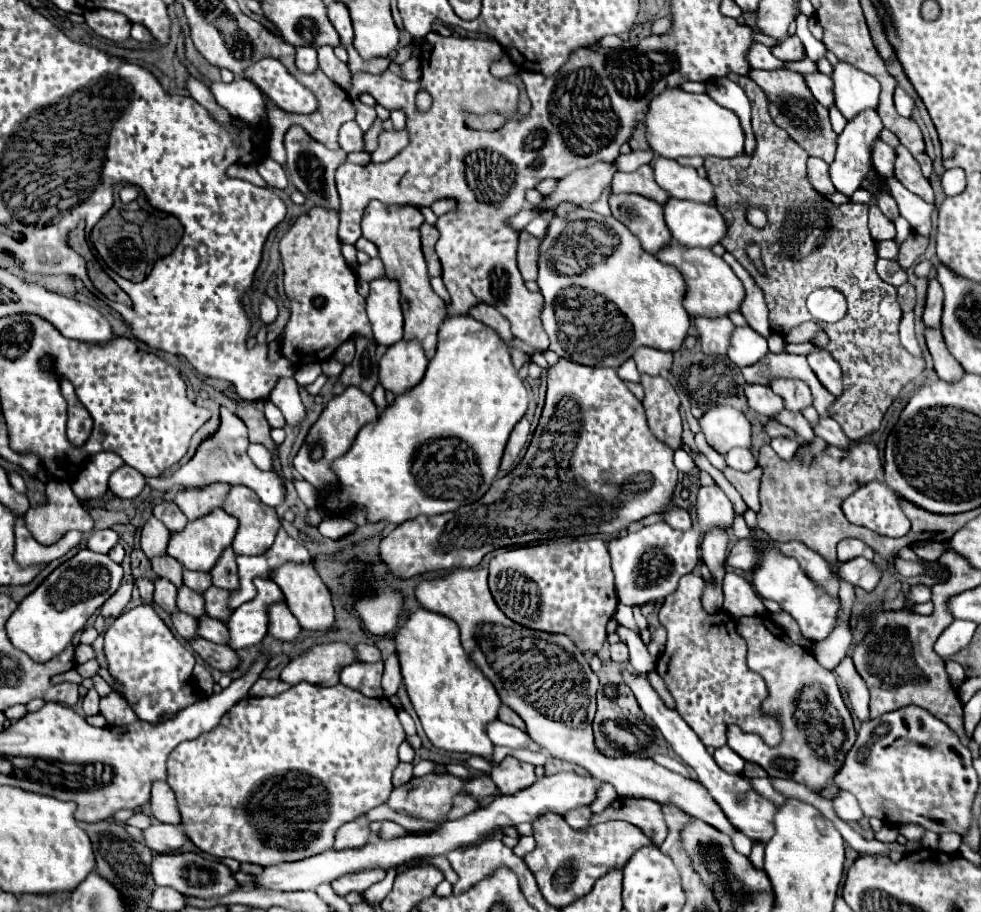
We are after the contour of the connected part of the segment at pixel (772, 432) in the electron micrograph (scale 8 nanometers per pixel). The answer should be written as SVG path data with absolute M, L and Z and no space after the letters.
M767 420L767 422L763 424L763 430L765 430L765 434L771 436L771 438L775 438L775 436L793 436L793 432L791 432L787 426L783 426L783 424L775 422L775 420Z

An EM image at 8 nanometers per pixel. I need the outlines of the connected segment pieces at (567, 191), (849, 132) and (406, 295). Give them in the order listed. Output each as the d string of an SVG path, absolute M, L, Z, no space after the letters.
M605 162L593 164L585 170L571 172L569 176L557 182L557 188L549 196L545 196L541 204L533 208L541 208L541 212L553 212L553 208L557 208L557 204L563 202L589 206L603 194L615 172L617 172L617 164L605 164Z
M875 110L859 112L853 120L847 120L843 134L837 138L837 156L835 156L833 164L829 166L829 176L831 176L831 182L837 192L851 196L859 188L863 178L871 178L873 182L879 184L879 176L873 170L873 164L869 160L871 160L871 146L875 140L879 140L881 128L883 128L883 124Z
M377 200L369 202L363 214L363 236L371 240L379 250L379 260L385 266L385 274L399 282L399 296L401 296L401 310L405 318L405 340L419 338L427 358L433 358L437 348L437 330L447 318L445 302L433 292L429 284L427 264L421 252L419 242L419 228L425 222L423 214L411 206L385 206Z

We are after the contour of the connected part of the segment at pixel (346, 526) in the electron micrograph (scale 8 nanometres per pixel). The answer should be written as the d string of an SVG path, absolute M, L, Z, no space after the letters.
M333 517L324 519L318 526L318 531L327 538L340 539L352 533L356 524L345 517Z

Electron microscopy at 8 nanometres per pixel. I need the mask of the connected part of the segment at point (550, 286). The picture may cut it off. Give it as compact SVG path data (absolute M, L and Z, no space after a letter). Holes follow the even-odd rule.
M573 210L565 220L553 216L539 246L539 292L543 294L541 324L549 336L549 348L559 358L585 364L619 368L631 354L641 348L657 348L665 352L677 350L691 326L691 318L683 308L685 282L683 276L667 264L661 264L653 254L645 252L639 240L613 216L601 218L591 210ZM557 264L571 266L571 274L561 274Z

